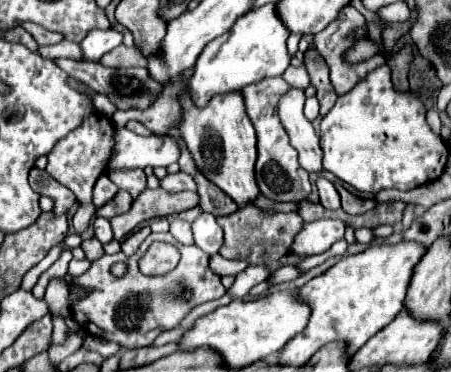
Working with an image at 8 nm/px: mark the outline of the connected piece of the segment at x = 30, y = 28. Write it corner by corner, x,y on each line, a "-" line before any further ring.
25,22
25,24
21,24
21,26
35,38
35,42
37,42
39,46
45,46
45,44
57,44
57,42
63,40
63,38
59,36
59,32
49,32
49,30
45,30
45,28
41,28
41,26
33,24
33,22

